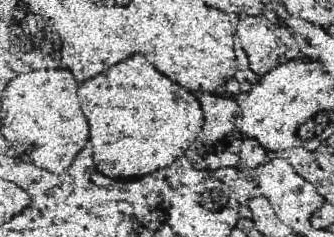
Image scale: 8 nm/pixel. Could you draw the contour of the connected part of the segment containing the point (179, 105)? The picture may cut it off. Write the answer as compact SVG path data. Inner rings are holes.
M133 55L81 83L79 105L89 121L95 167L107 177L141 177L175 163L197 139L203 113L191 93L159 73L143 55Z

